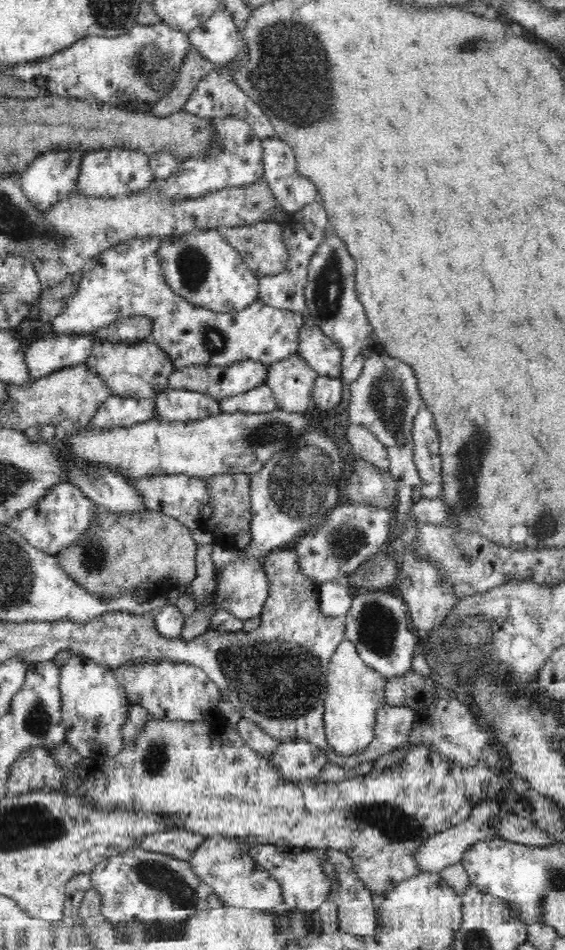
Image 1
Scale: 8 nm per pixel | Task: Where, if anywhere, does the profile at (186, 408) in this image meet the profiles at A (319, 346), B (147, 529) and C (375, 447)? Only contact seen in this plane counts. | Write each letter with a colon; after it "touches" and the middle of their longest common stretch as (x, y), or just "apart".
A: apart
B: apart
C: apart

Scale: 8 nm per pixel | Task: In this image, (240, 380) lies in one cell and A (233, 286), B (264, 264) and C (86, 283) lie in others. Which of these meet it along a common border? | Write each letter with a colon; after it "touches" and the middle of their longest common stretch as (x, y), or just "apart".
A: apart
B: apart
C: touches (225, 366)

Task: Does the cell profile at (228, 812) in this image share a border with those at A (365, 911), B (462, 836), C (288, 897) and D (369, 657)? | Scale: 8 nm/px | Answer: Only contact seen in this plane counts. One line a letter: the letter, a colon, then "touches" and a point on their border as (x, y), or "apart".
A: touches (352, 866)
B: touches (448, 827)
C: touches (288, 846)
D: apart

